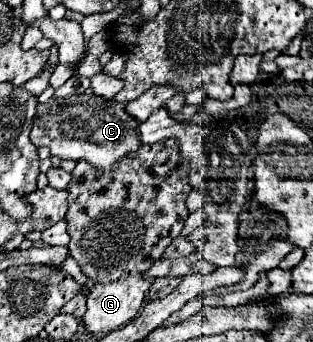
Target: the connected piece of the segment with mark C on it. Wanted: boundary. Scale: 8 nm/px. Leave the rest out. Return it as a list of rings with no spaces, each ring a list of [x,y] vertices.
[[[92,92],[72,94],[66,98],[52,96],[48,102],[36,106],[30,142],[40,148],[46,146],[52,156],[60,160],[86,160],[92,166],[106,170],[118,162],[122,156],[138,150],[138,122],[130,114],[126,114],[124,104],[116,100],[106,100]]]

